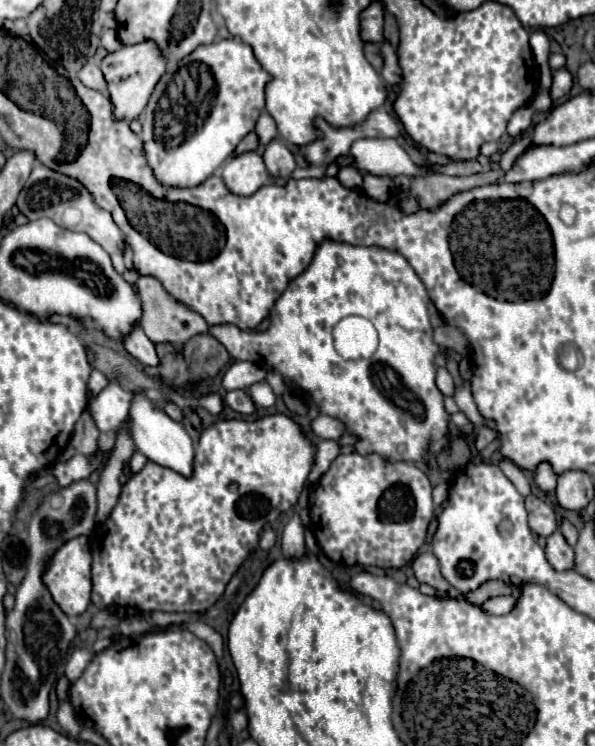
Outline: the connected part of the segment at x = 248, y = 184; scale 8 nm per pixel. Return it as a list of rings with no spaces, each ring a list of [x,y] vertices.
[[[256,151],[232,155],[222,165],[222,179],[236,195],[252,195],[268,183],[268,169]]]

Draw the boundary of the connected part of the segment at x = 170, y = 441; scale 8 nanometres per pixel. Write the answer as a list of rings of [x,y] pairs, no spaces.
[[[136,393],[132,399],[132,407],[130,407],[130,415],[126,419],[134,445],[138,447],[140,453],[144,453],[150,461],[168,467],[176,473],[180,473],[182,477],[192,477],[194,471],[194,443],[188,437],[188,433],[184,431],[182,423],[168,419],[168,415],[164,415],[162,409],[156,409],[152,401],[148,401],[144,395]]]

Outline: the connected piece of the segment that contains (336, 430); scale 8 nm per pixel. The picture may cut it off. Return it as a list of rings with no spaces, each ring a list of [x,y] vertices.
[[[318,415],[314,421],[312,421],[312,431],[322,437],[322,439],[340,439],[348,429],[342,421],[334,419],[334,417],[328,417],[328,415]]]

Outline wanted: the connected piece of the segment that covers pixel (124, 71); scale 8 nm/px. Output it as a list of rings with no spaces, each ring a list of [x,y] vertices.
[[[142,41],[136,45],[122,45],[122,49],[106,55],[106,59],[102,61],[100,67],[102,67],[104,77],[108,81],[110,99],[114,103],[114,111],[116,111],[118,119],[132,119],[144,111],[156,83],[160,81],[160,77],[166,71],[166,63],[168,61],[166,61],[162,49],[154,41]]]

